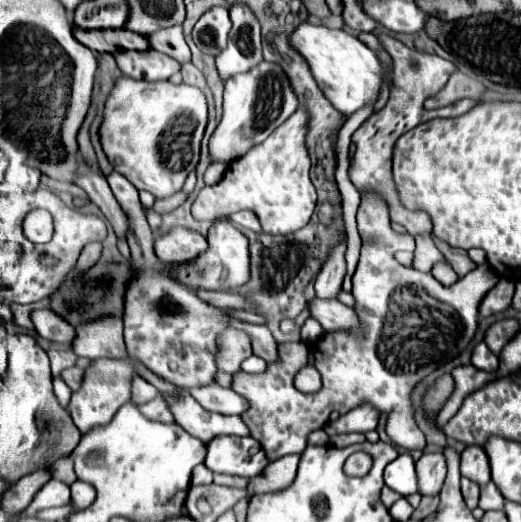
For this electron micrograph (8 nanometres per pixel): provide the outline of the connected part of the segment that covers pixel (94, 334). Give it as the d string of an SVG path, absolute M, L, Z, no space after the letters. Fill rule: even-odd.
M103 316L93 322L75 326L73 350L89 360L127 358L123 342L123 320L119 316Z

